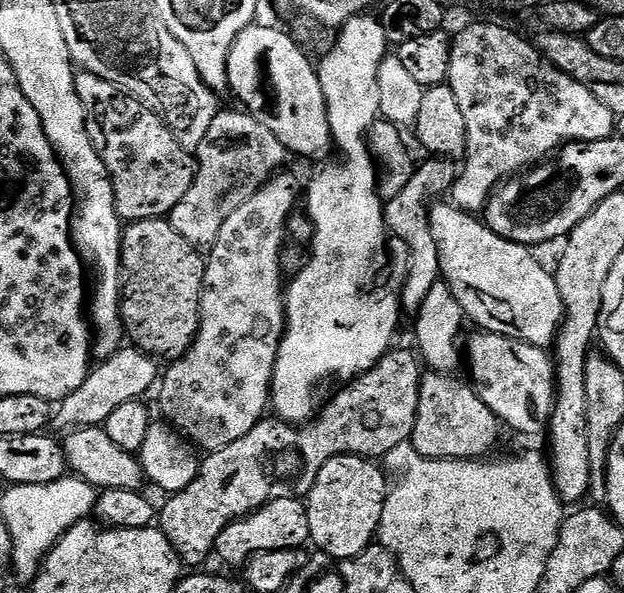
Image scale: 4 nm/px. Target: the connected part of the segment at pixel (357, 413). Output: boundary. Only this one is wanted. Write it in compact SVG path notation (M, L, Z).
M388 351L373 369L340 386L343 388L332 397L331 403L324 407L322 404L321 410L310 421L302 425L284 425L274 418L265 417L249 433L245 433L241 441L233 441L233 445L225 445L225 449L210 452L200 462L197 477L193 477L191 484L174 492L168 498L171 500L157 511L157 526L165 533L169 545L175 547L179 562L191 569L202 568L199 566L207 558L212 558L217 537L230 523L244 519L276 498L275 479L287 490L284 492L288 496L305 497L313 489L313 481L317 481L317 473L321 473L325 461L333 461L333 457L342 455L360 455L379 461L382 455L397 450L402 443L404 446L410 440L417 421L417 401L425 374L420 356L411 351Z

